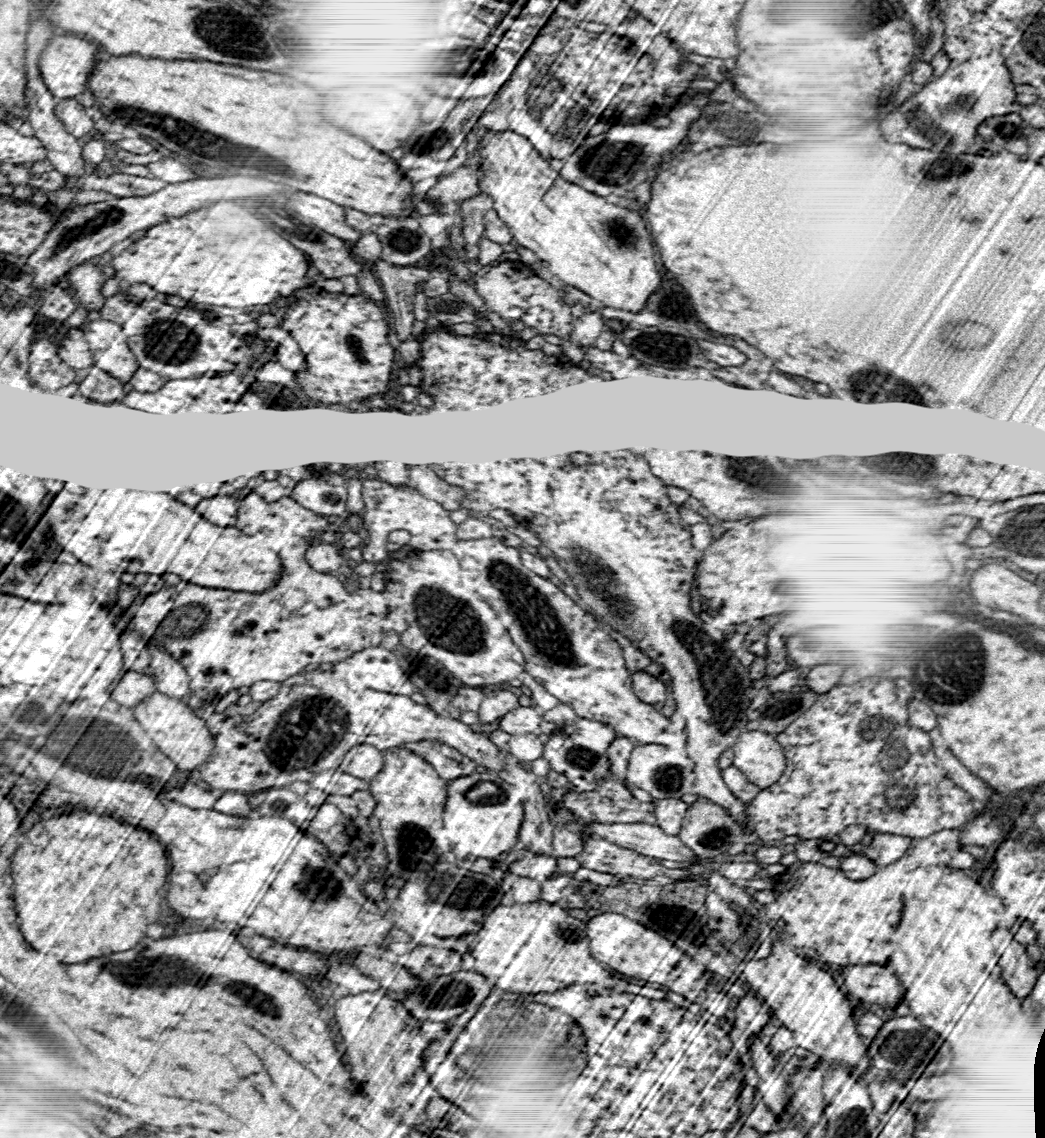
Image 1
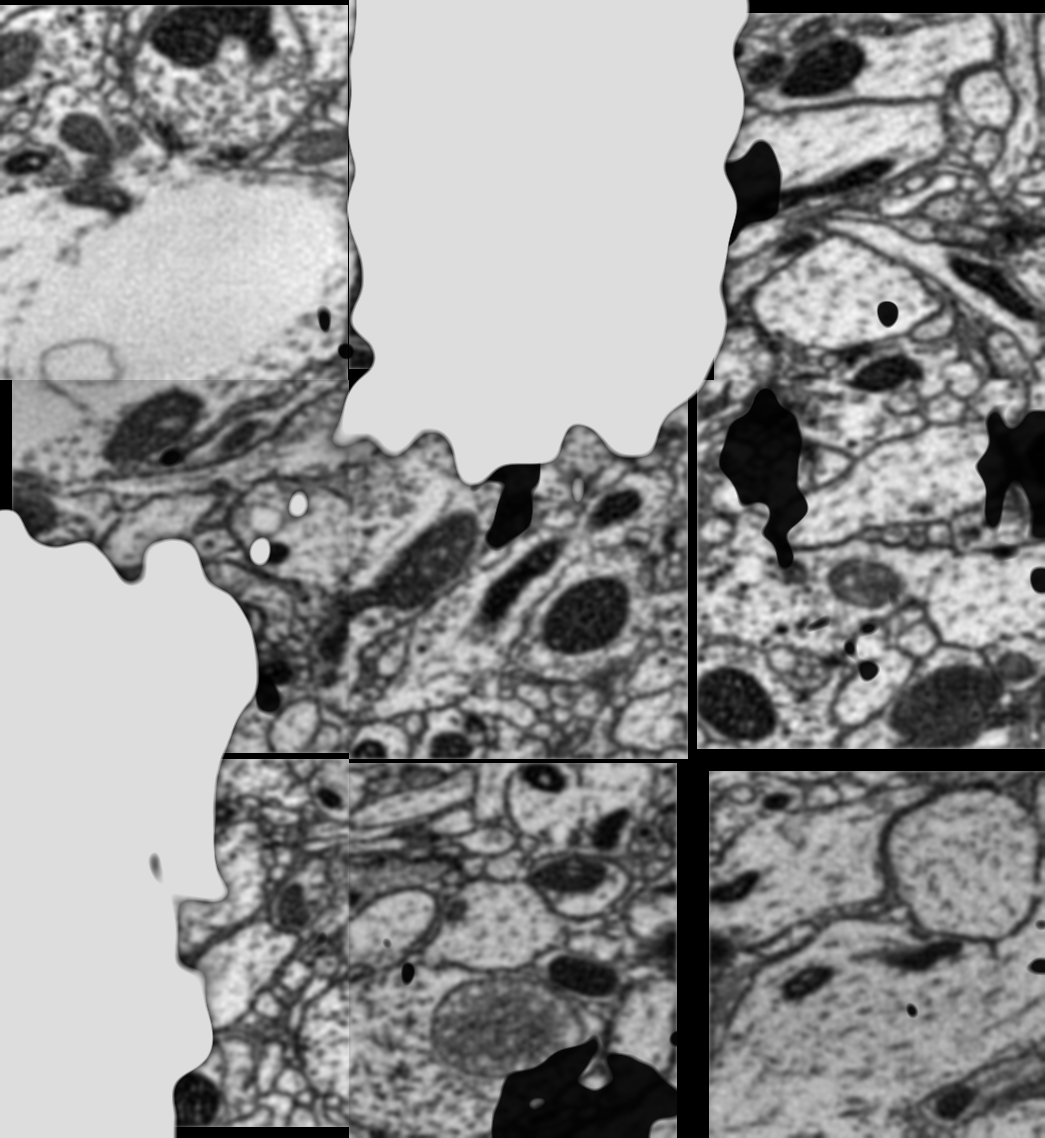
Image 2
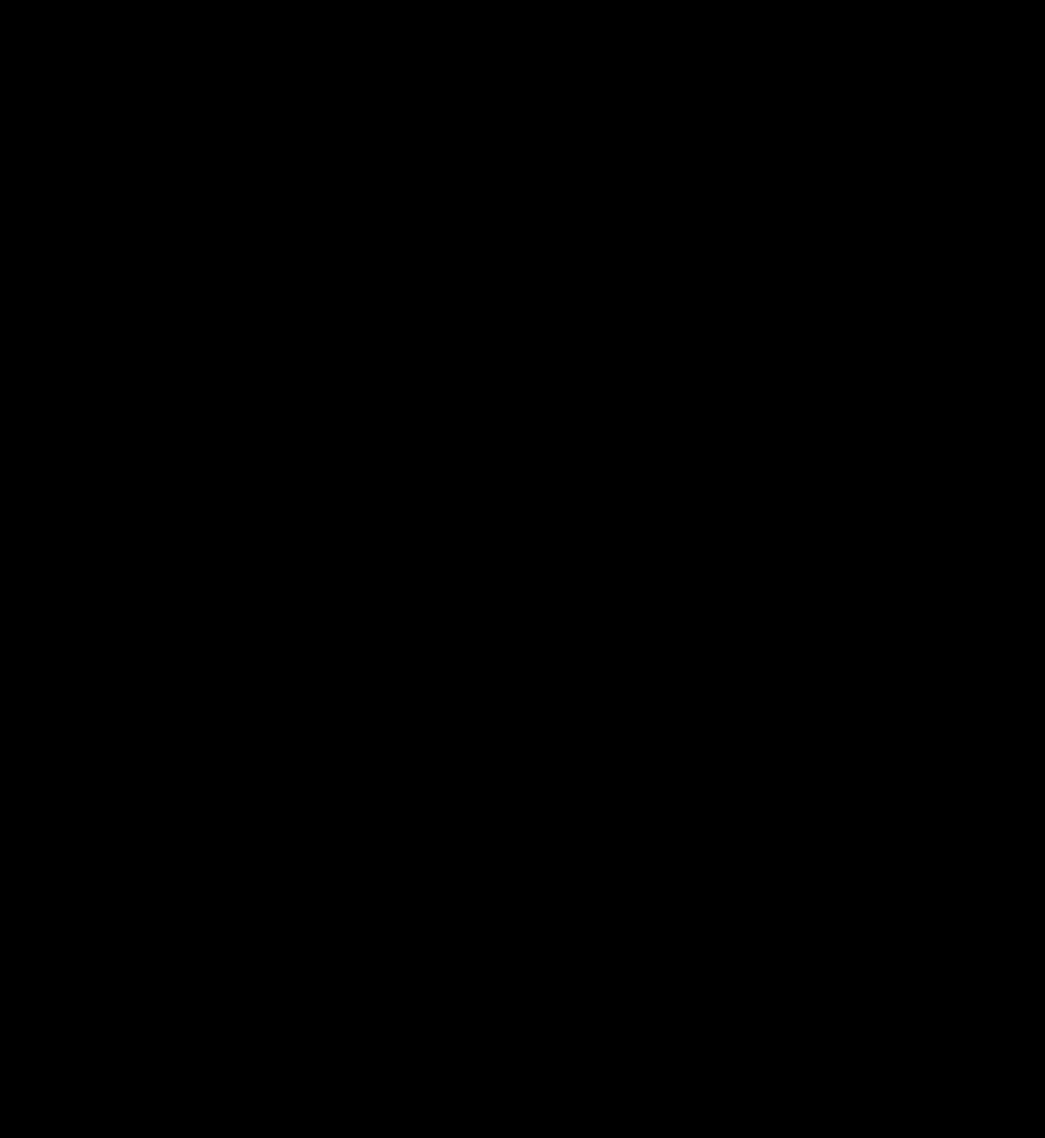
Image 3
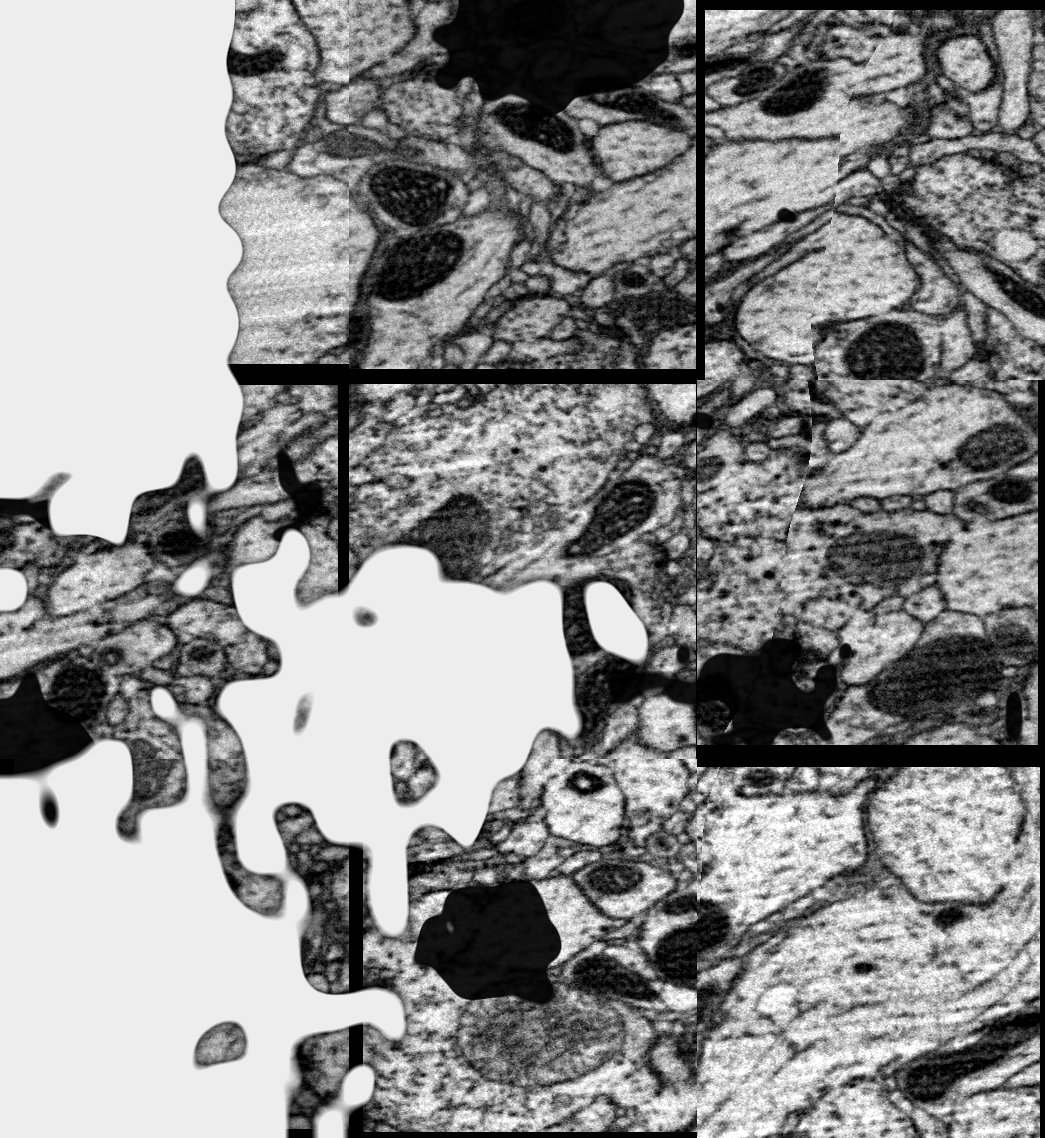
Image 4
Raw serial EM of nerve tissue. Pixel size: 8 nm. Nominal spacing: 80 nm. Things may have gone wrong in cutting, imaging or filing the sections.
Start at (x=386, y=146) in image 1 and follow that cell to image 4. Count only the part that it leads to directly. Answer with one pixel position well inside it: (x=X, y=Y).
(x=625, y=150)

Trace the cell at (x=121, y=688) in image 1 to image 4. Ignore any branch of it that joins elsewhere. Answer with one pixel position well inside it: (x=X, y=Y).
(x=925, y=605)

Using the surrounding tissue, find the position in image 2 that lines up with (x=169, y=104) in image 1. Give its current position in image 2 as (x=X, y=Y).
(x=892, y=140)

